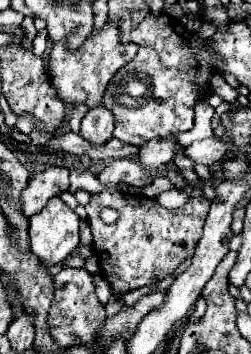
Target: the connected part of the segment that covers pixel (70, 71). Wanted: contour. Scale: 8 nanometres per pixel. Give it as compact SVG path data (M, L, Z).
M107 22L103 30L93 32L89 40L79 50L65 48L63 42L55 44L49 54L49 84L55 88L57 98L65 104L71 104L73 108L77 104L85 104L89 110L97 108L103 100L103 94L107 90L107 84L115 76L115 72L133 60L137 52L135 44L121 46L119 40L119 22Z

